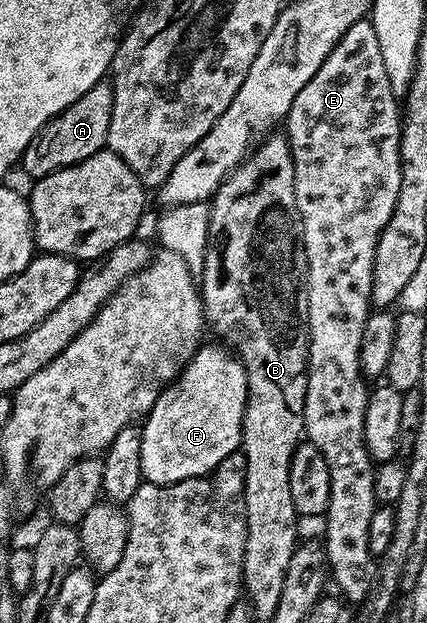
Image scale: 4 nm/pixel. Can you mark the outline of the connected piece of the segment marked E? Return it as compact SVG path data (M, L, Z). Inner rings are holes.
M370 20L357 21L345 31L340 41L329 52L328 58L322 63L320 70L298 92L285 118L286 125L285 136L291 144L291 154L293 155L293 191L297 195L299 224L307 256L307 390L305 391L303 432L306 440L311 441L313 447L317 447L317 451L321 451L321 455L325 455L325 463L329 466L329 507L325 514L327 526L323 529L324 537L321 537L321 544L327 551L329 577L333 585L335 581L336 587L340 589L338 592L344 602L358 603L369 595L377 576L377 557L376 554L369 551L369 519L373 519L373 511L377 507L373 491L375 465L365 447L365 407L367 406L369 385L363 376L363 366L359 364L359 352L361 351L361 339L365 331L367 316L373 311L371 288L373 287L373 267L375 266L377 243L383 234L383 228L387 226L393 215L393 207L397 203L397 195L401 191L401 171L403 170L403 160L399 157L401 101L389 83L389 75L385 71L385 59L381 59L381 43L377 43L377 31L371 26Z

